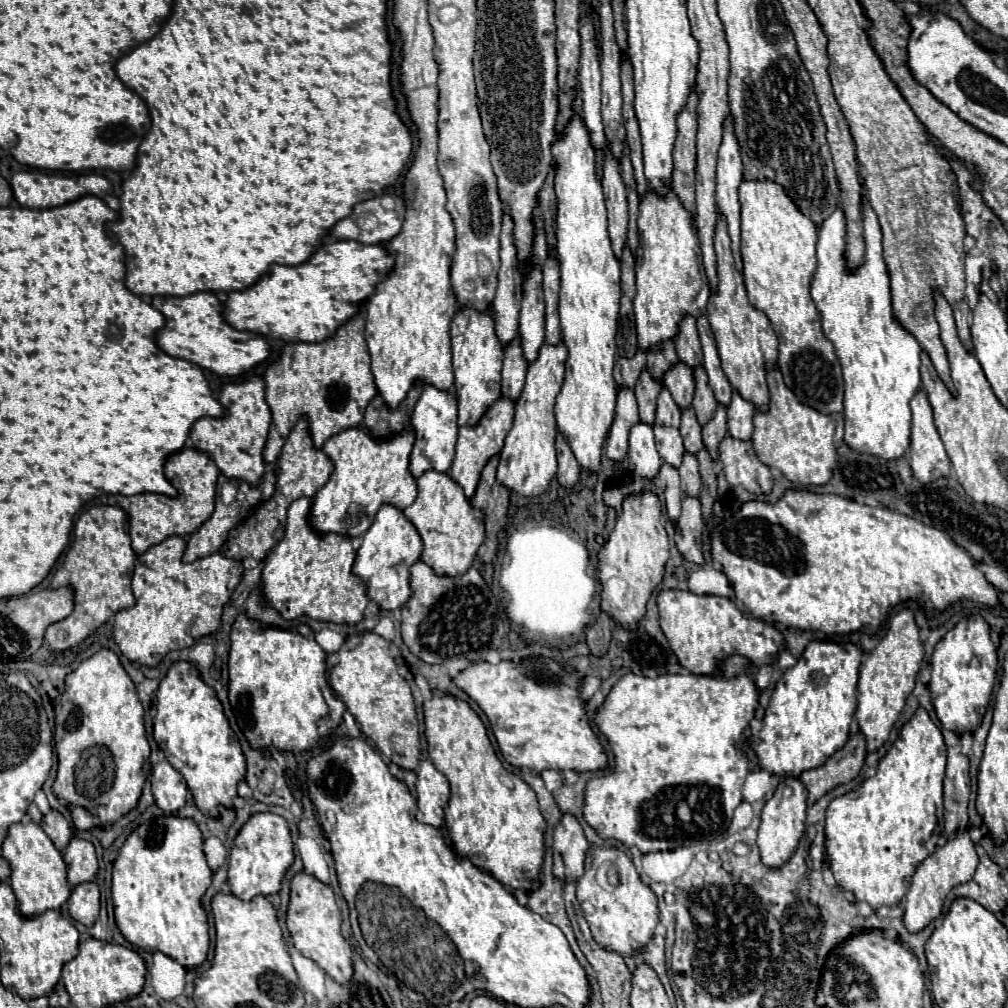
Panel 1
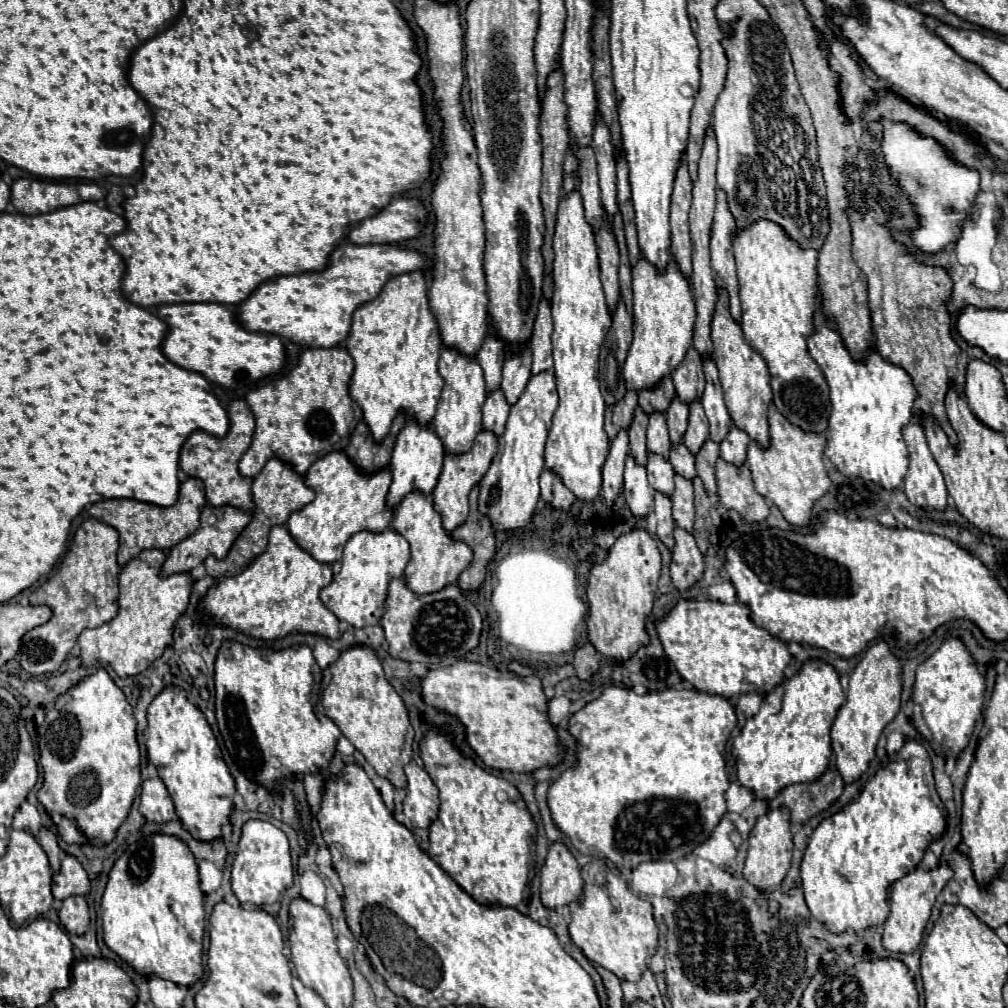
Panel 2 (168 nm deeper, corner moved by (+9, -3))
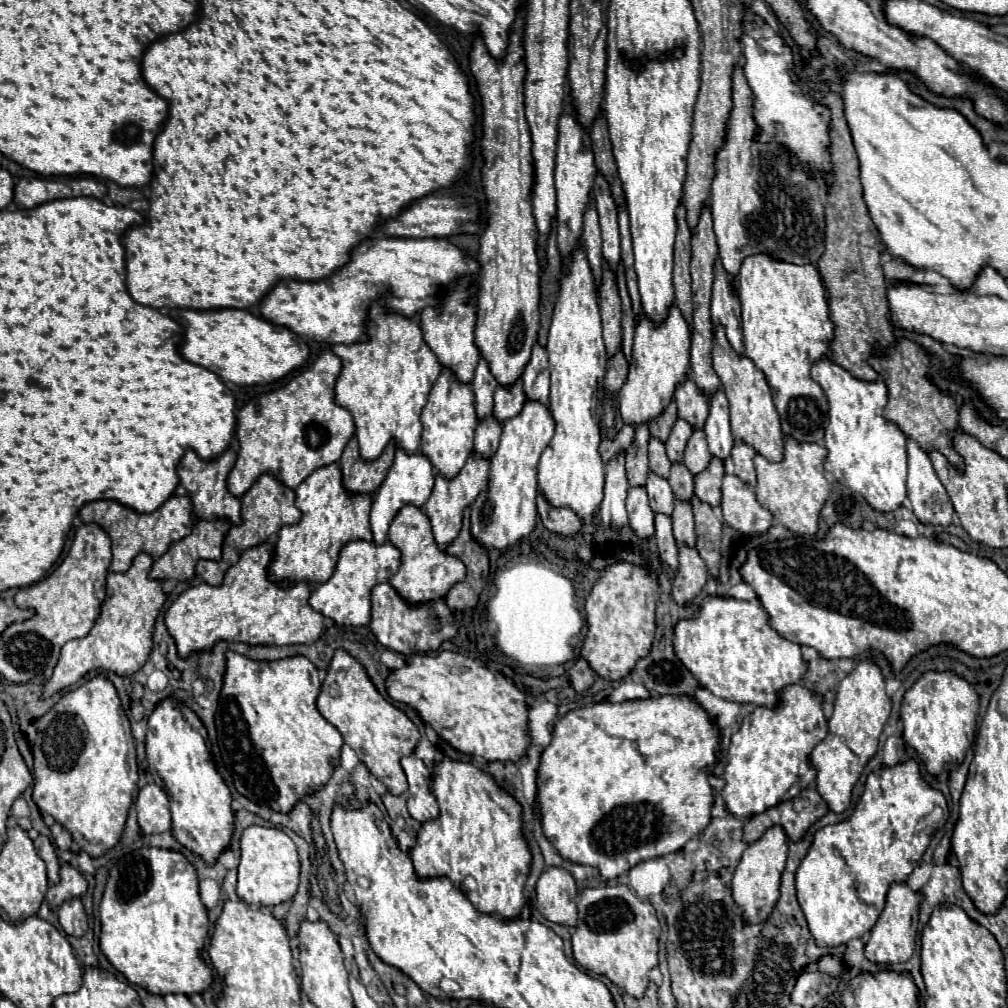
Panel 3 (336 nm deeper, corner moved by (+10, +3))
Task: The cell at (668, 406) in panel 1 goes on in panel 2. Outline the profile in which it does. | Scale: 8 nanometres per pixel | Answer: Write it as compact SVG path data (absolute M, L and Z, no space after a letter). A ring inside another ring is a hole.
M653 412L649 416L649 428L647 428L647 452L657 452L667 460L669 448L671 448L671 442L669 442L665 416L659 412Z

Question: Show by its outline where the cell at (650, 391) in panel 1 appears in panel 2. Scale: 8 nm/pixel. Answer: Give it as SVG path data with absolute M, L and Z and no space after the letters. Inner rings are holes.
M637 408L635 410L635 420L633 420L631 428L629 428L629 446L631 446L633 458L641 466L645 466L645 460L647 460L645 432L647 432L647 414L641 408Z

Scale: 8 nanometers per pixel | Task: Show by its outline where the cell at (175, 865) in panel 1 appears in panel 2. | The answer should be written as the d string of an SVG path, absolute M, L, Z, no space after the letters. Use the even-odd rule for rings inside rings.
M153 834L131 844L123 856L113 864L109 882L101 900L103 940L105 944L125 960L137 974L147 978L171 980L179 986L193 986L203 976L203 934L205 934L205 910L203 892L199 888L197 860L189 848L175 836Z

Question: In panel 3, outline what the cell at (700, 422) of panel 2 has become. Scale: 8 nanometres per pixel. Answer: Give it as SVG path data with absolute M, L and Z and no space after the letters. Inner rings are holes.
M694 428L692 436L688 438L688 444L686 444L684 462L692 474L698 474L700 470L704 470L704 466L708 466L708 458L710 458L710 450L706 444L706 434L704 434L704 430Z

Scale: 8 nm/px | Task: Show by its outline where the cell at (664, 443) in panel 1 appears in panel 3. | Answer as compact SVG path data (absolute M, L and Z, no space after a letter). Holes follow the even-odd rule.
M650 472L648 480L646 480L646 490L648 490L650 506L652 506L654 512L672 514L672 510L674 510L674 492L672 492L666 478Z

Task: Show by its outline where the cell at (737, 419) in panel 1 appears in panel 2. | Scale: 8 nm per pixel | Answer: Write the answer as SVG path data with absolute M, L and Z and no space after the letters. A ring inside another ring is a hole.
M731 426L727 438L721 442L721 458L733 466L743 466L749 442L751 438L743 430Z

